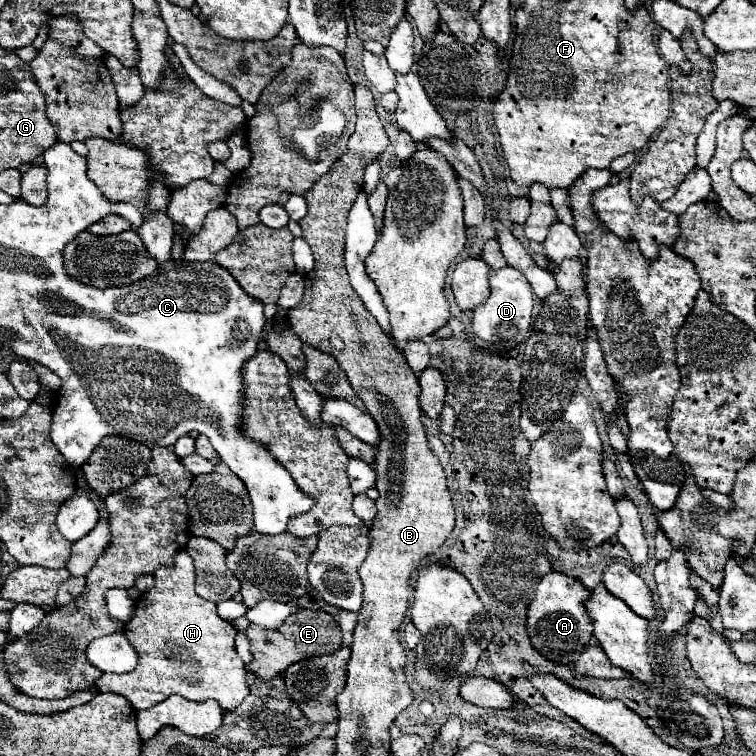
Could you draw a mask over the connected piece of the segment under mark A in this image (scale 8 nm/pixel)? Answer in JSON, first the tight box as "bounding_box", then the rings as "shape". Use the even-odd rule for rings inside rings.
{"bounding_box":[527,571,593,665],"shape":[[[553,571],[539,581],[535,597],[529,601],[527,607],[527,635],[539,655],[547,657],[549,661],[565,663],[565,665],[577,661],[577,657],[589,645],[593,633],[593,625],[589,623],[583,605],[583,601],[589,595],[591,591],[583,587],[581,581],[559,571]]]}

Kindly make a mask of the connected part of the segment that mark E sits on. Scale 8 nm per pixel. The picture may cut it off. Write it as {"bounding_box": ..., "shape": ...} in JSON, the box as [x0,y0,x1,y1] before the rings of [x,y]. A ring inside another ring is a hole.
{"bounding_box":[245,609,343,681],"shape":[[[301,609],[299,613],[289,615],[283,621],[281,629],[261,629],[259,625],[249,625],[245,633],[251,641],[251,655],[253,655],[251,663],[247,663],[245,669],[263,681],[281,675],[291,663],[297,663],[309,655],[315,657],[315,655],[335,653],[343,643],[337,621],[329,613],[315,609]]]}

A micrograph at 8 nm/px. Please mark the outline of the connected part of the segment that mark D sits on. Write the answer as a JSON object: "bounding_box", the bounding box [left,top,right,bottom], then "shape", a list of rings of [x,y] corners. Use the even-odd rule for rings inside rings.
{"bounding_box":[473,267,533,349],"shape":[[[513,267],[491,269],[489,273],[491,295],[489,299],[473,309],[473,331],[483,341],[501,349],[513,349],[527,339],[531,333],[531,311],[533,311],[533,289],[529,281]]]}

